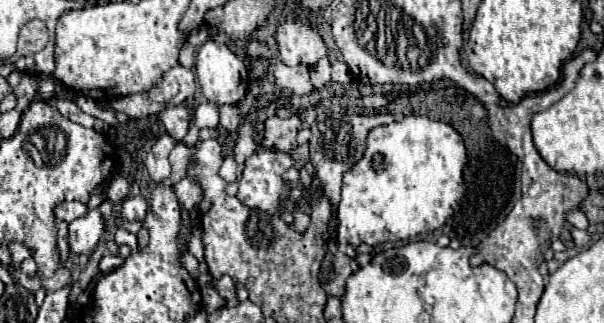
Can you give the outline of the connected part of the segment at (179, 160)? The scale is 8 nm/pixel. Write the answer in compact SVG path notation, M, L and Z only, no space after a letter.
M184 144L175 145L169 155L169 161L172 167L172 174L170 178L162 180L161 183L168 186L172 185L174 182L177 182L182 178L185 178L186 168L192 154L192 147L187 147Z

